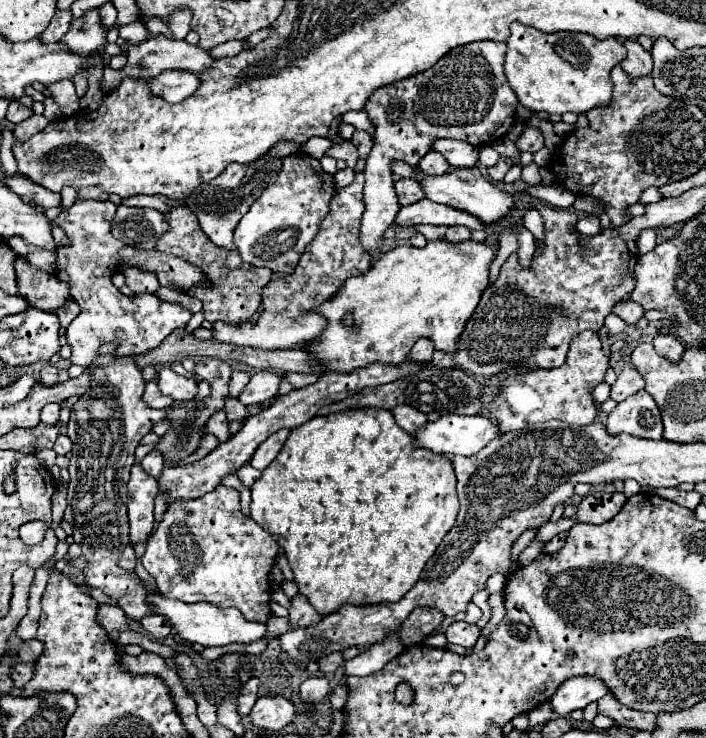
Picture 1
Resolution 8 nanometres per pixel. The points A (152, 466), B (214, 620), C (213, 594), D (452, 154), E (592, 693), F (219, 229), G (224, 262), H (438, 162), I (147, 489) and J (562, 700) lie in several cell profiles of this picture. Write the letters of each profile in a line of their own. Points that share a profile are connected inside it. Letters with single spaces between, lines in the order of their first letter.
A
B
C
D
E J
F
G
H
I

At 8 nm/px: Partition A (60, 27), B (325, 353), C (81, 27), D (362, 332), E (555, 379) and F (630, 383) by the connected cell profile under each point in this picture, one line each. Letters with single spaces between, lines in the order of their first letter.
A
B D
C
E
F

